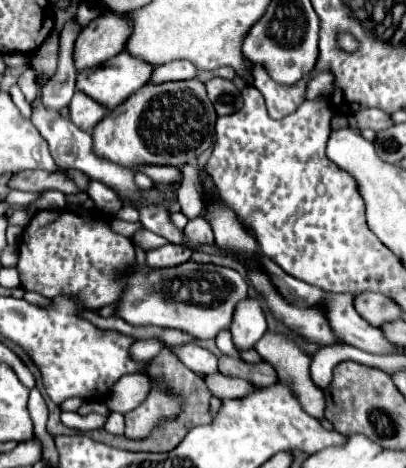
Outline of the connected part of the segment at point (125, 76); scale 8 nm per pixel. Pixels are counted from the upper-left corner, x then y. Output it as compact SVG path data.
M123 51L123 53L107 59L105 63L101 63L99 67L93 67L93 69L87 69L87 71L79 71L77 73L77 89L83 91L85 95L89 95L91 99L95 99L97 103L105 105L107 109L115 109L131 93L141 89L151 79L151 71L153 69L155 69L153 63L137 59L137 57L129 55L127 51Z

